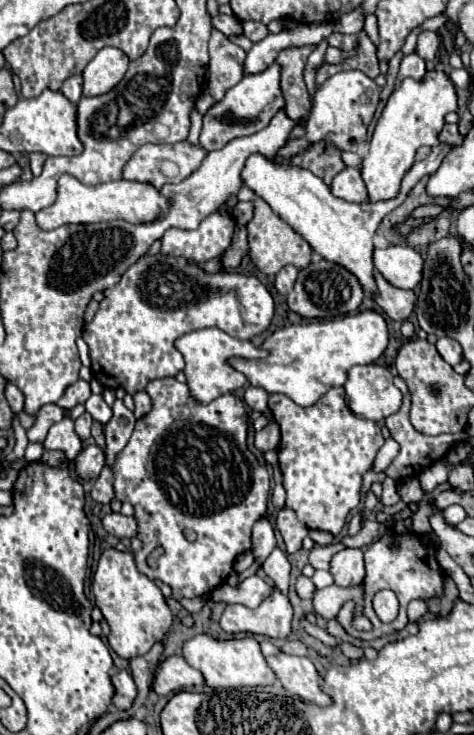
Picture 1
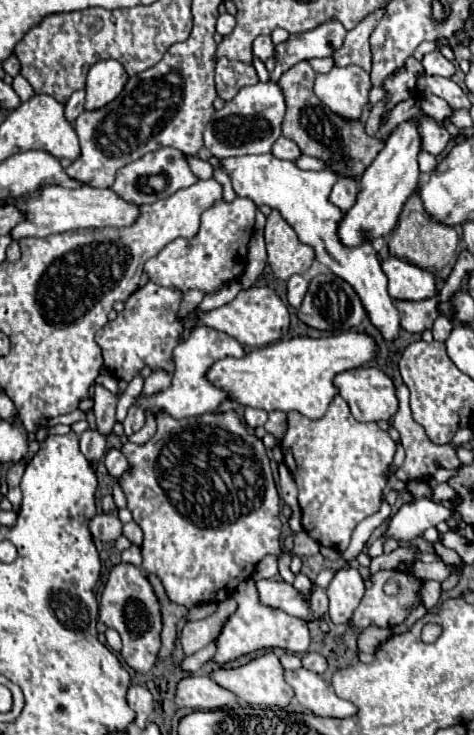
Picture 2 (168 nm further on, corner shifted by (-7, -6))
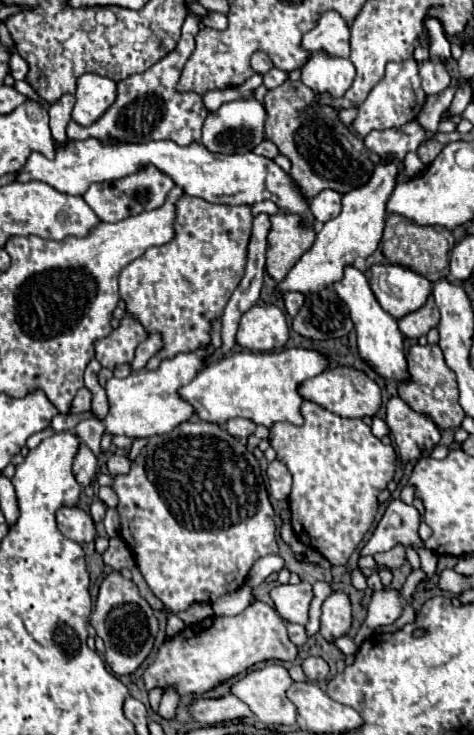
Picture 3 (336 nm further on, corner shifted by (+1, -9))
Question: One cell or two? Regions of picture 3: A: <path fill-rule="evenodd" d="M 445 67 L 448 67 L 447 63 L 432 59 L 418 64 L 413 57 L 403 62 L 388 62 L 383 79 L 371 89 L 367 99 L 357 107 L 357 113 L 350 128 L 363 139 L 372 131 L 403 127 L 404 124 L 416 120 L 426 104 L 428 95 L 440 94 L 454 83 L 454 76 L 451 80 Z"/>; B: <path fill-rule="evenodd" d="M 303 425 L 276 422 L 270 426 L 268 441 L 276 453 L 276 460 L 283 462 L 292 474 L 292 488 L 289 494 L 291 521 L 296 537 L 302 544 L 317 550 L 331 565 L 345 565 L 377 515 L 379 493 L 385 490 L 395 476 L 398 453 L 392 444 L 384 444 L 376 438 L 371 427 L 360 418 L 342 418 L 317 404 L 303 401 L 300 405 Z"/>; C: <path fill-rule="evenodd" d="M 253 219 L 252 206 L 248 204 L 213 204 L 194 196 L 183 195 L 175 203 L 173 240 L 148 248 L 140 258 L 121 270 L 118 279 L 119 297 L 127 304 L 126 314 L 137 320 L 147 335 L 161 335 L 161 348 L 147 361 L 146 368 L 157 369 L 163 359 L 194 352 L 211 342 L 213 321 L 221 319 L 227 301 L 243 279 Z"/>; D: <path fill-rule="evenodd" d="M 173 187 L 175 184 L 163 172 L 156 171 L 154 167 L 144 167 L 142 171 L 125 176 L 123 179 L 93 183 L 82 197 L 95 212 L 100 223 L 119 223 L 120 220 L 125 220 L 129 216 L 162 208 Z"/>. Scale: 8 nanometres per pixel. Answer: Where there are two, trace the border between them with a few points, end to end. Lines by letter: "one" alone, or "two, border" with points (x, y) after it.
A: two, border (420, 64), (418, 71), (420, 84), (422, 89), (428, 94)
B: one
C: one
D: one

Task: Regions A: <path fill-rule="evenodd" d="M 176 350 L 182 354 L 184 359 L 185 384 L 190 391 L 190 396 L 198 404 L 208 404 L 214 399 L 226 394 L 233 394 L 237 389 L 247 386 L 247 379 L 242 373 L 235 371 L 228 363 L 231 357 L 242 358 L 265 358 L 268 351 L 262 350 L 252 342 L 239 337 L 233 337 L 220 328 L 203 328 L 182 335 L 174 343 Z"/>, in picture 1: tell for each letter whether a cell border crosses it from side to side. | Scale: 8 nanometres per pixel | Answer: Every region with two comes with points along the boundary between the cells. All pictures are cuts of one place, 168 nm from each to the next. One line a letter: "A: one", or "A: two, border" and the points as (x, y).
A: one

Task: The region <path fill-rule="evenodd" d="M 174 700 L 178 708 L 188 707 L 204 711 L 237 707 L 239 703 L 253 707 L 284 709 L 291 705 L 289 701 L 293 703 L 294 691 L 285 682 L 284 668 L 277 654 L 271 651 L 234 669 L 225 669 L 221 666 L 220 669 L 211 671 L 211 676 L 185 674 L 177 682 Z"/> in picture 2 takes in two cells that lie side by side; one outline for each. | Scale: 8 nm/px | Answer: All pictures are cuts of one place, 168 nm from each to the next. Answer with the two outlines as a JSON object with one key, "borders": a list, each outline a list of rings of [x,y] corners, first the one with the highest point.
{"borders":[[[[275,651],[265,652],[260,657],[255,657],[255,659],[251,659],[248,663],[234,669],[225,669],[221,666],[220,669],[211,671],[211,679],[238,697],[241,705],[284,709],[291,705],[289,701],[292,703],[294,701],[294,691],[285,682],[284,668],[281,666]]],[[[185,674],[178,680],[174,700],[178,708],[204,711],[239,705],[231,691],[217,685],[211,676],[198,674]]]]}

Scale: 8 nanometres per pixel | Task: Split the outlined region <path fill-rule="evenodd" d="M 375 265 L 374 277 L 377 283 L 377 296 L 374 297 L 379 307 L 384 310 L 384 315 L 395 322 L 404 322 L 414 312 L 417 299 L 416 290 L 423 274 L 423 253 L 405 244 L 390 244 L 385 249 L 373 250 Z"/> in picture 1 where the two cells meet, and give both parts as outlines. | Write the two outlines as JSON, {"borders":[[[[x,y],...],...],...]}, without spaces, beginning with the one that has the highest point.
{"borders":[[[[405,244],[373,250],[375,270],[397,289],[416,291],[423,274],[423,253]]],[[[375,271],[374,277],[378,292],[374,297],[374,302],[384,310],[384,315],[395,322],[408,320],[408,317],[414,312],[416,291],[397,289],[388,283],[380,272]]]]}

